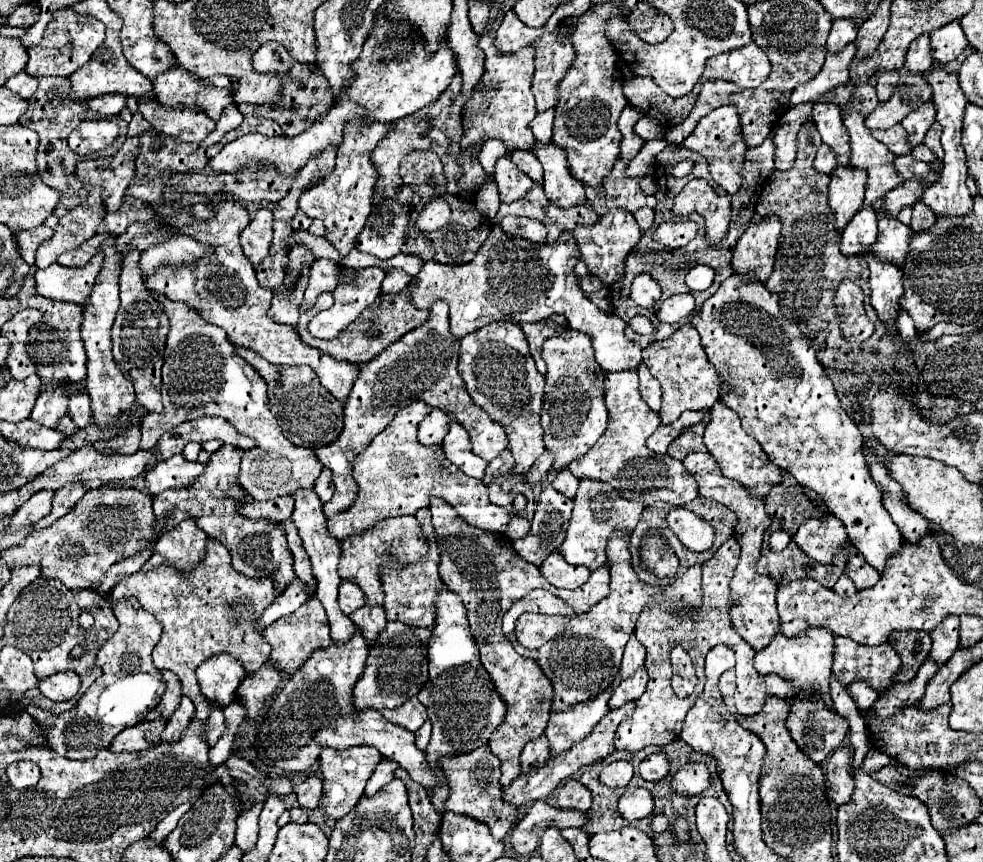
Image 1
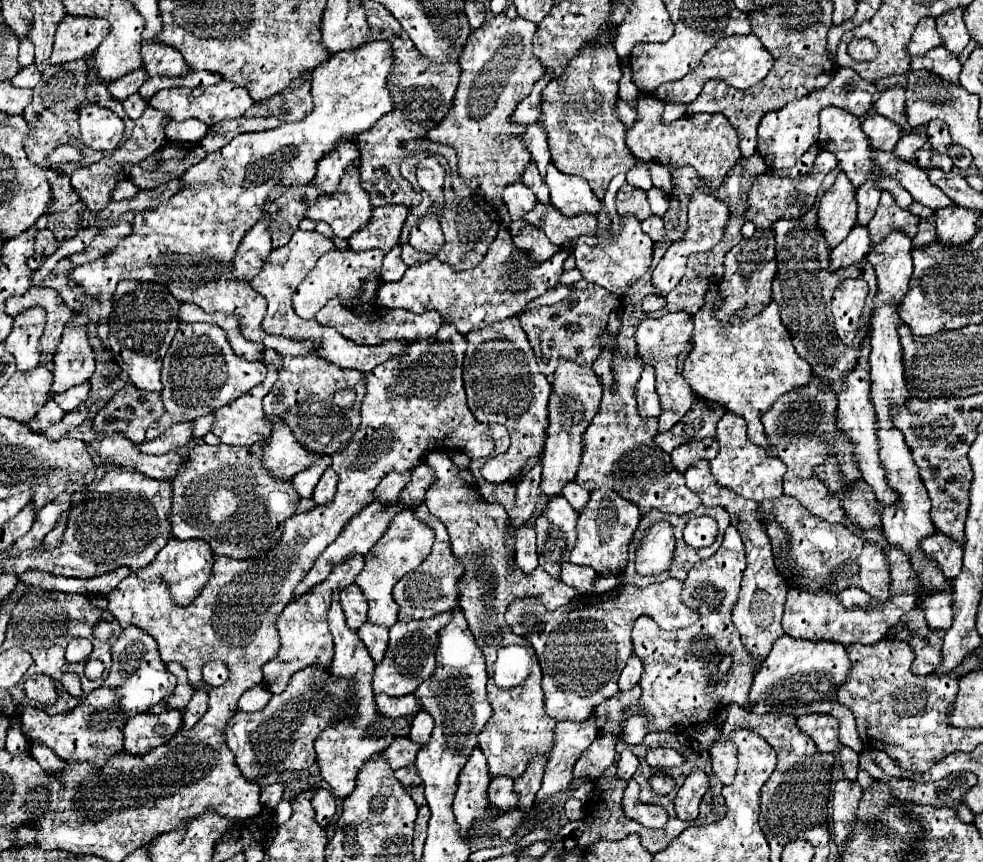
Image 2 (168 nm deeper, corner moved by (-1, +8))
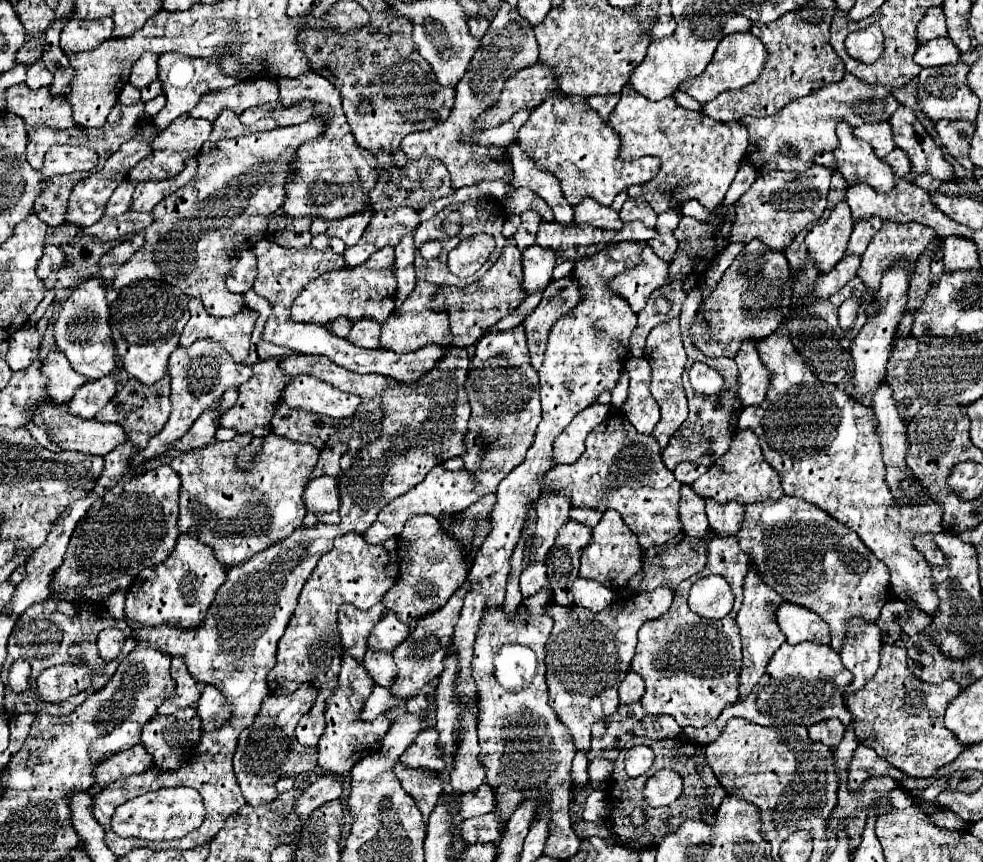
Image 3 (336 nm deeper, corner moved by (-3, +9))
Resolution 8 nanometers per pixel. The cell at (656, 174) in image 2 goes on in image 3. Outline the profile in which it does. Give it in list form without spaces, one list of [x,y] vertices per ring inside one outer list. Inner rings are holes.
[[[547,95],[547,99],[533,109],[527,123],[519,129],[517,143],[531,159],[559,179],[565,199],[573,205],[583,197],[591,197],[601,205],[611,205],[619,191],[631,185],[643,185],[659,173],[659,159],[652,156],[621,161],[619,135],[611,125],[599,119],[599,113],[591,109],[581,95]]]

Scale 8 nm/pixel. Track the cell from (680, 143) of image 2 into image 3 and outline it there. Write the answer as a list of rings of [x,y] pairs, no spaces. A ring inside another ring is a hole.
[[[625,85],[621,91],[621,101],[607,121],[621,137],[619,157],[623,161],[639,159],[641,155],[653,155],[661,161],[661,171],[655,179],[629,187],[631,197],[641,197],[651,207],[661,213],[667,207],[679,207],[687,199],[697,199],[703,207],[715,209],[747,153],[747,127],[741,121],[715,121],[699,111],[689,111],[675,105],[673,97],[661,101],[649,101],[631,85]],[[645,107],[649,107],[645,111]],[[669,195],[669,199],[665,199]]]

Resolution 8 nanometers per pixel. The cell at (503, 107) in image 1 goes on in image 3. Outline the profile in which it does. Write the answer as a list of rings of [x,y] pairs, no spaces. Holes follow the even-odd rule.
[[[503,3],[495,19],[491,21],[485,37],[481,39],[481,47],[475,51],[463,79],[455,87],[457,95],[455,95],[455,105],[451,109],[451,115],[447,117],[447,121],[435,125],[429,131],[407,135],[401,141],[401,149],[405,151],[405,155],[409,159],[437,157],[439,161],[443,161],[447,171],[451,173],[455,189],[465,187],[465,185],[477,185],[479,181],[485,181],[485,179],[497,179],[511,185],[513,167],[511,167],[507,149],[485,147],[481,143],[467,143],[461,139],[475,137],[481,133],[481,131],[475,131],[475,119],[479,119],[483,111],[491,109],[497,103],[503,91],[503,83],[511,79],[515,71],[519,71],[521,67],[535,65],[537,59],[539,59],[539,47],[537,47],[533,25],[527,23],[523,17],[519,17],[517,9]]]

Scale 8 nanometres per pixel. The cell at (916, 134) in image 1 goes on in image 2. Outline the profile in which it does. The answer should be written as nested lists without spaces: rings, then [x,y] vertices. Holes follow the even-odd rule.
[[[923,130],[911,132],[911,134],[903,134],[903,136],[899,138],[893,154],[895,154],[897,158],[901,158],[901,160],[911,162],[913,154],[915,154],[917,150],[921,150],[921,148],[925,146],[925,142],[927,142],[927,140],[925,140],[925,132],[923,132]]]

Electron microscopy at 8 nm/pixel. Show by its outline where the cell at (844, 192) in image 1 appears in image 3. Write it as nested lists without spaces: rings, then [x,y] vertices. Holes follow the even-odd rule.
[[[841,199],[835,205],[831,215],[823,223],[811,227],[811,231],[805,237],[805,243],[813,257],[813,263],[819,267],[821,273],[831,271],[835,263],[845,255],[851,231],[853,219],[845,199]]]

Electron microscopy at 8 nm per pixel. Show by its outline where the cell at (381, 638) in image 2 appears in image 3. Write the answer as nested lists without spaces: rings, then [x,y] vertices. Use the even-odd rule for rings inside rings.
[[[367,647],[367,655],[363,659],[363,665],[369,671],[369,675],[373,677],[375,685],[391,687],[391,683],[397,675],[397,667],[395,667],[389,651],[371,651],[371,647]]]

